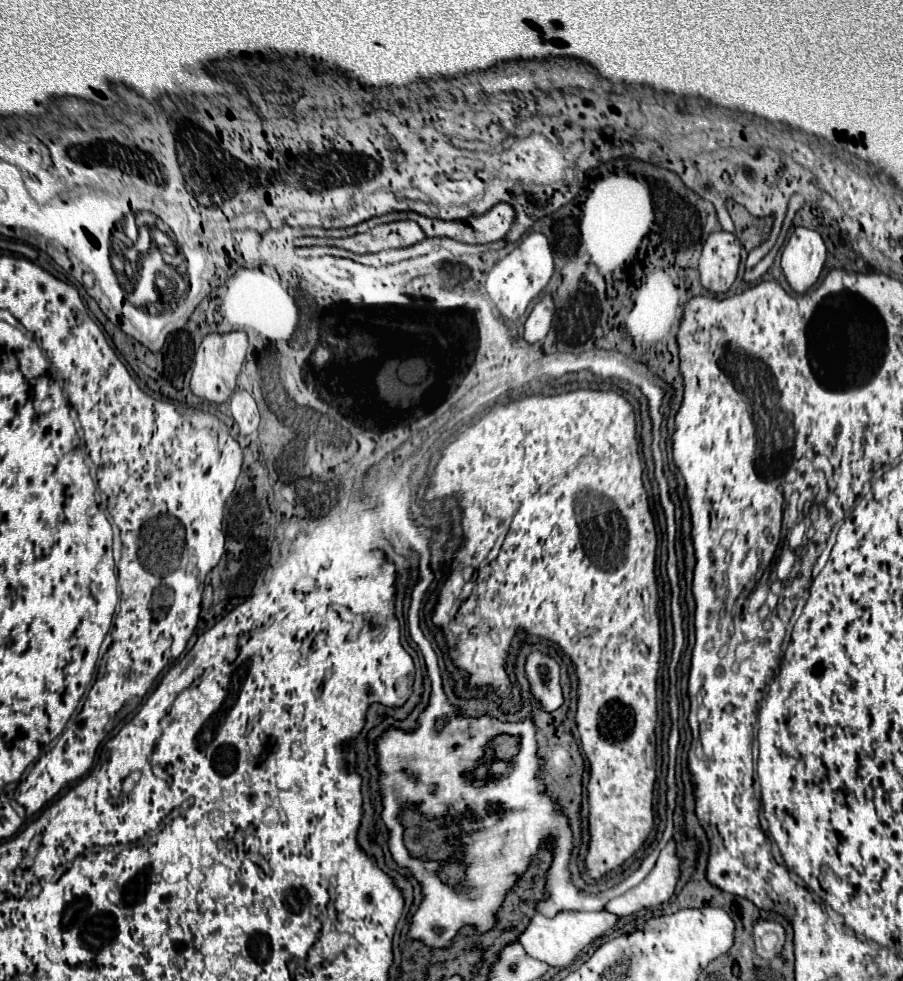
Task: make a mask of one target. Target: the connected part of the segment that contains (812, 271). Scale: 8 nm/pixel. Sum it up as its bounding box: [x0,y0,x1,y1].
[782,228,826,294]

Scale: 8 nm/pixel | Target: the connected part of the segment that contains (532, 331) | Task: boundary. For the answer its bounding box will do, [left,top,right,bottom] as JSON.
[524,296,554,344]

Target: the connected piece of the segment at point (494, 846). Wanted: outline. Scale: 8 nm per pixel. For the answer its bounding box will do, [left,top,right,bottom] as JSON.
[376,358,686,948]

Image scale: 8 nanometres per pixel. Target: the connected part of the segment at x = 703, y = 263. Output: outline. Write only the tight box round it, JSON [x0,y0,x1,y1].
[700,232,742,292]

